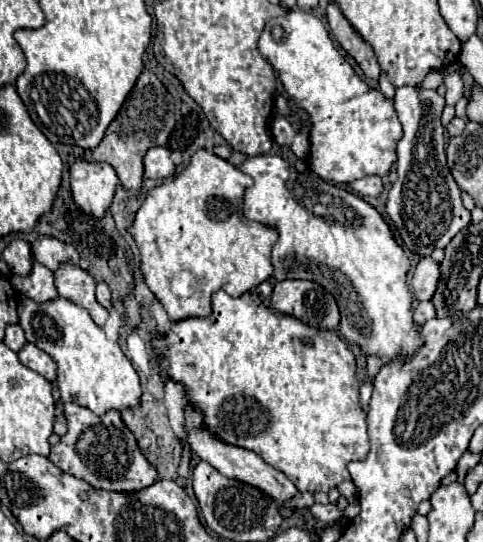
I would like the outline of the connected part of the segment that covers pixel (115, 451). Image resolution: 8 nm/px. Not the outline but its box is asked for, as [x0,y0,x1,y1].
[49,402,157,492]

